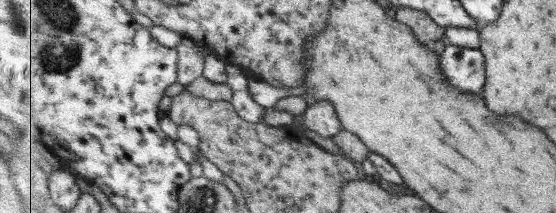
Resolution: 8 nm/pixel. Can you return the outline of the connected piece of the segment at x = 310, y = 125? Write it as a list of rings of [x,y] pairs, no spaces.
[[[322,100],[308,105],[300,128],[313,130],[322,137],[333,139],[338,132],[342,131],[343,126],[334,104],[328,100]]]

